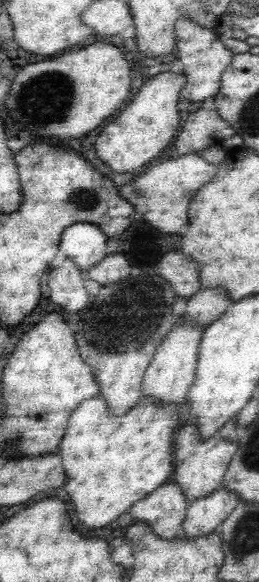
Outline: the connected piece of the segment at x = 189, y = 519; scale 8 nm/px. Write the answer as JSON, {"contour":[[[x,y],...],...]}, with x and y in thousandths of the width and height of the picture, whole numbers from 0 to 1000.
{"contour":[[[869,837],[730,864],[699,918],[722,926],[799,921],[892,885],[931,859]]]}

